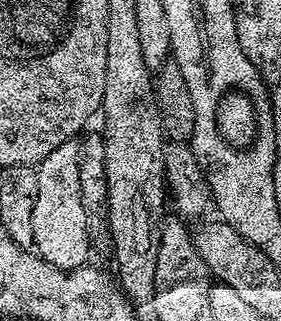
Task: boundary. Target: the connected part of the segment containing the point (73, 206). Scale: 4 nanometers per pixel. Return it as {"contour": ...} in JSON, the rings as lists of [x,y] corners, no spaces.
{"contour":[[[77,139],[65,140],[48,158],[37,165],[38,193],[36,194],[36,210],[32,210],[32,234],[34,235],[33,251],[52,266],[71,272],[73,268],[83,267],[90,256],[90,217],[85,212],[84,203],[81,201],[80,192],[80,144]]]}

